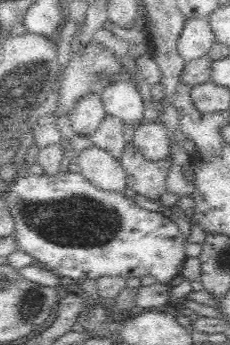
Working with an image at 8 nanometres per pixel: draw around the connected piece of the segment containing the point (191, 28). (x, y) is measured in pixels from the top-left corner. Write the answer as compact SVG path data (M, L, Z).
M185 19L177 51L186 62L190 62L208 55L214 41L208 19Z

